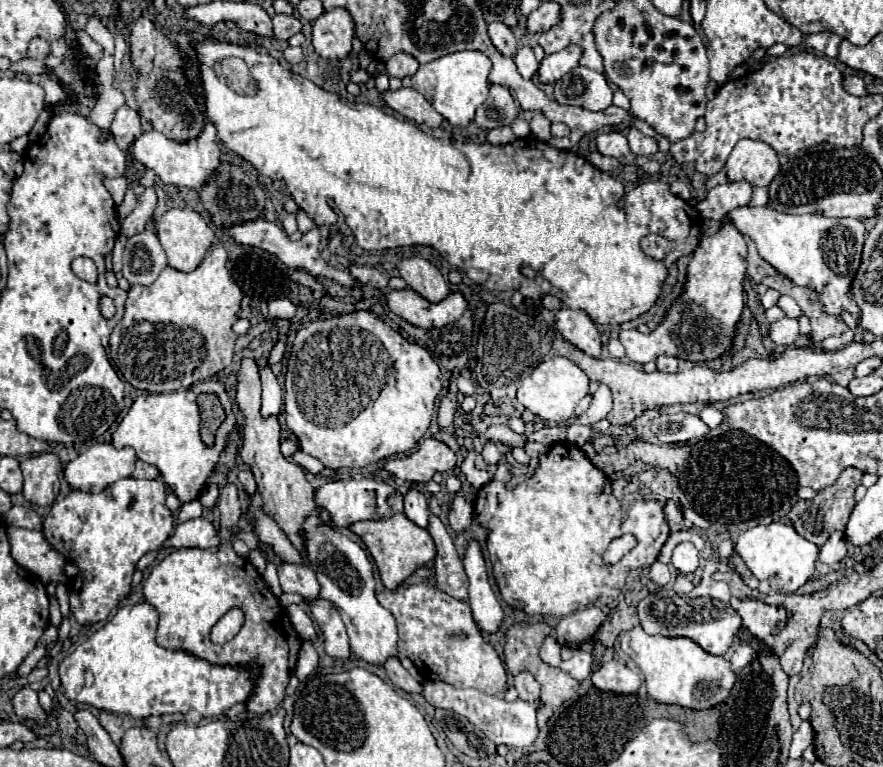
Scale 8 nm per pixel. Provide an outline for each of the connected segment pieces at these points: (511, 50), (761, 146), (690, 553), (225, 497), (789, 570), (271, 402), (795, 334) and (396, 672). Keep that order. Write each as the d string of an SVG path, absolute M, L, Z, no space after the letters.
M488 24L488 36L502 56L512 58L516 54L516 38L506 24Z
M740 140L726 162L730 182L748 182L752 186L770 186L780 170L778 154L772 146L758 140Z
M690 542L678 544L678 546L674 548L674 552L672 552L672 566L674 566L680 574L684 574L684 576L696 572L698 560L700 560L700 558L698 558L698 550L696 550L694 544L690 544Z
M226 484L220 490L218 508L220 508L220 530L232 530L242 516L236 484Z
M772 522L768 526L756 526L740 534L734 550L746 562L748 570L756 576L756 580L772 580L772 590L780 594L796 592L804 586L816 570L818 546L804 540L792 526L782 522Z
M266 366L264 370L260 370L260 378L262 378L262 418L270 418L280 414L282 408L282 388L276 380L276 376L272 374L270 366Z
M782 318L772 322L770 326L770 338L778 346L792 346L800 338L798 320L796 318Z
M396 658L388 660L388 662L384 664L384 670L386 670L390 682L392 682L394 686L402 688L404 692L408 692L408 694L420 694L420 692L422 692L422 684L420 684L418 680L414 680L414 678L406 672L406 668L404 668Z

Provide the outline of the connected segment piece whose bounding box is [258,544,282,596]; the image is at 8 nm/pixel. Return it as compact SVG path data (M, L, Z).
M258 544L258 550L260 550L260 552L262 552L262 556L266 558L266 572L262 574L262 576L264 576L264 582L268 584L268 588L272 588L272 592L274 592L276 596L280 596L280 594L282 594L282 588L280 588L280 584L278 584L276 564L272 564L272 562L268 560L268 554L262 550L262 544Z

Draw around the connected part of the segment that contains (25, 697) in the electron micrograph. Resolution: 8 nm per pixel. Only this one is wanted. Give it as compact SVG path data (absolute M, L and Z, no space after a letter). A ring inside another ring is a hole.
M26 686L22 690L18 690L12 696L12 706L14 706L14 714L22 720L32 720L36 726L48 726L48 712L40 706L38 702L38 694Z

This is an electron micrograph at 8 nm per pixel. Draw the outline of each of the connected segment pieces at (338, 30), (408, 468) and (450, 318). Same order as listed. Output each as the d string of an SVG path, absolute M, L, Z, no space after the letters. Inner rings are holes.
M334 8L324 12L312 24L312 44L318 56L330 60L342 60L352 50L354 24L346 8Z
M426 438L418 444L418 450L406 456L386 460L386 470L406 482L426 484L436 472L448 472L456 466L456 454L440 440Z
M410 288L408 290L390 290L384 294L384 300L386 300L386 306L394 314L404 318L412 326L426 328L426 330L452 324L466 310L466 300L460 292L452 292L440 304L430 304L428 300L424 300L420 294L416 294Z

